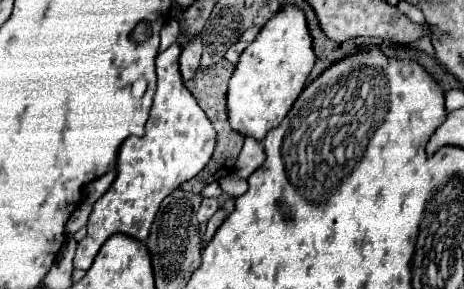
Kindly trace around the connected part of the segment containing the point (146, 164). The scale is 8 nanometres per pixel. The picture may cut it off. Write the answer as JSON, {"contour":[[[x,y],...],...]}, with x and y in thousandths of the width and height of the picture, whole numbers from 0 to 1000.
{"contour":[[[366,156],[336,197],[341,301],[323,370],[323,405],[315,419],[315,460],[302,481],[276,474],[263,495],[250,571],[254,606],[241,647],[203,702],[203,730],[190,758],[190,813],[164,862],[164,931],[190,938],[216,855],[250,806],[272,806],[293,834],[315,834],[345,702],[375,654],[388,654],[392,633],[422,612],[457,543],[457,516],[466,509],[466,453],[457,446],[448,405],[440,405],[431,363],[422,363],[414,322],[397,308],[397,280],[379,225],[388,170],[392,163],[384,156]]]}

